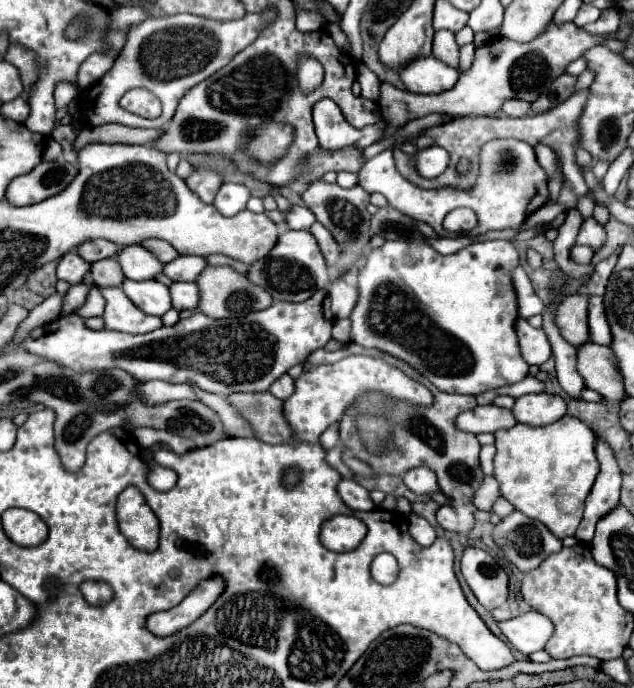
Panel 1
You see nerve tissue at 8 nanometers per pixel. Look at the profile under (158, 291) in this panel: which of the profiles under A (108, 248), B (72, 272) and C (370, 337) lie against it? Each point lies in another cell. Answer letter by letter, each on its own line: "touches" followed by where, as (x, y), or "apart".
A: apart
B: apart
C: apart

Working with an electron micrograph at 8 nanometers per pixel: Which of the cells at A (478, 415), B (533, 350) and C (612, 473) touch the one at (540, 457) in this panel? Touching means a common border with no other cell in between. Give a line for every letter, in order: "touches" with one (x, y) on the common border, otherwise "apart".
A: touches (506, 428)
B: apart
C: touches (592, 485)

